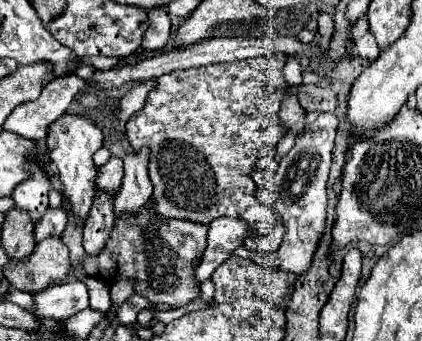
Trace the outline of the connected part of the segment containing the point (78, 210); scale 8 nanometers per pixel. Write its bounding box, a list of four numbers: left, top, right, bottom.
[47,114,103,220]

